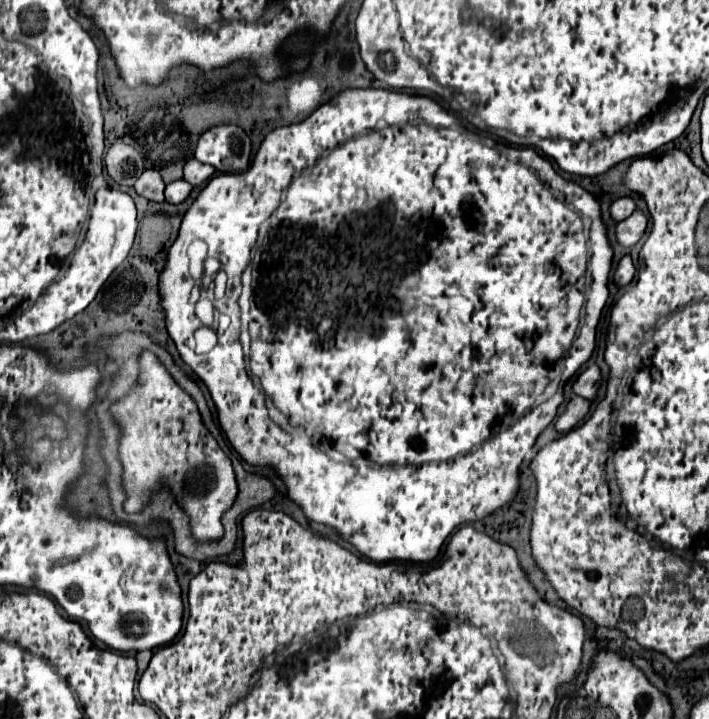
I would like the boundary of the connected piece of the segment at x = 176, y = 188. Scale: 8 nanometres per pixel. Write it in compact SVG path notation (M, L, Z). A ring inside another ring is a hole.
M176 180L176 182L170 182L166 186L166 202L170 204L180 204L184 202L192 192L192 184L188 184L186 180Z

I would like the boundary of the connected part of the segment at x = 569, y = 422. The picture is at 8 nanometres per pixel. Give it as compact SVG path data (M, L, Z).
M574 396L570 398L566 410L554 420L554 430L556 432L570 432L586 414L588 414L588 408L590 408L590 402L580 398L580 396Z

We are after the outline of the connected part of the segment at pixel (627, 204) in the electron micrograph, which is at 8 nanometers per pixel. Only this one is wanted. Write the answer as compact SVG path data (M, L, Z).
M624 196L624 198L618 198L612 206L610 206L610 216L616 220L616 222L622 222L626 220L632 212L634 212L634 200L630 196Z

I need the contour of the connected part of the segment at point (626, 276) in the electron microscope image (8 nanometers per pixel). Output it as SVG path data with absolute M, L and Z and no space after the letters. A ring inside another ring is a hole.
M624 256L624 258L618 262L616 270L614 270L614 284L616 284L616 286L626 286L626 284L630 284L632 278L634 278L632 258L630 258L630 256Z

